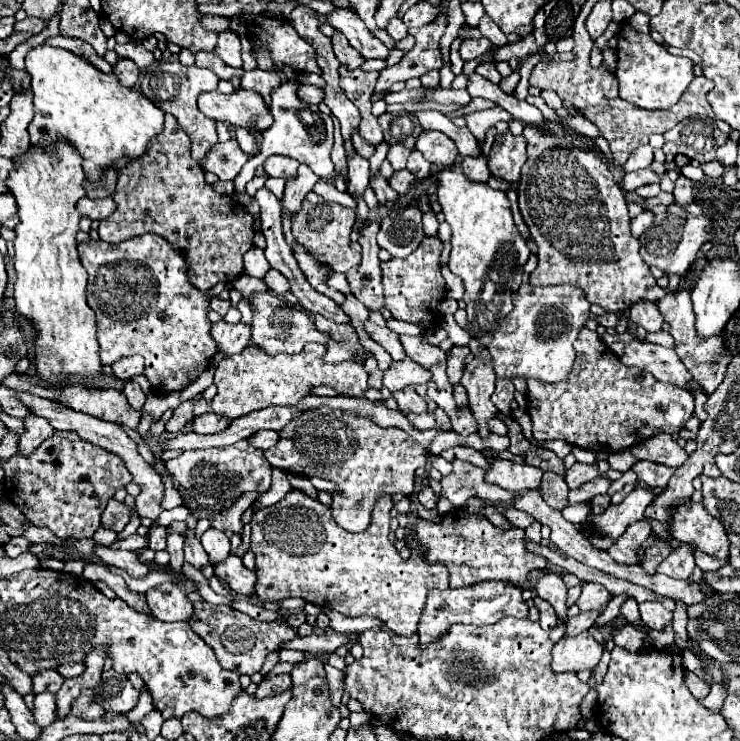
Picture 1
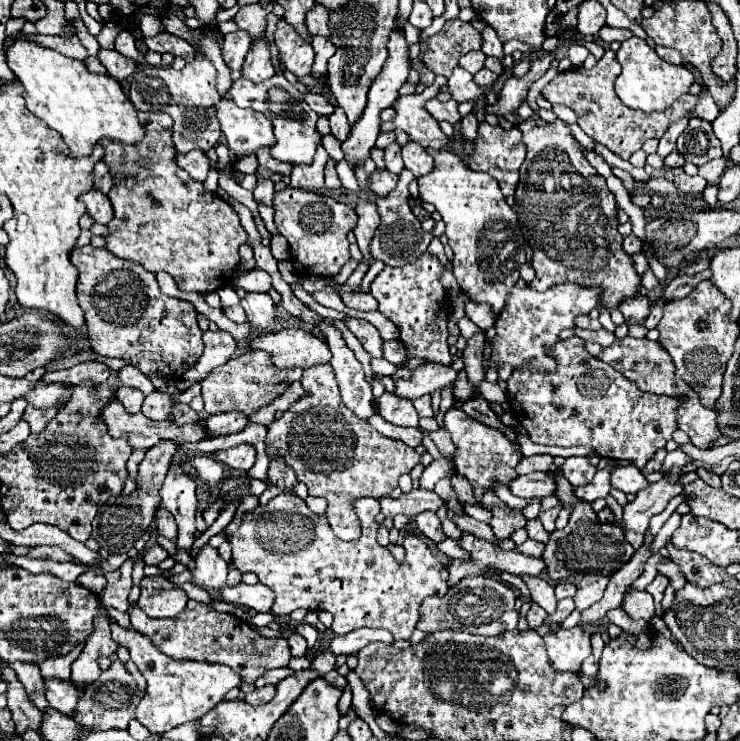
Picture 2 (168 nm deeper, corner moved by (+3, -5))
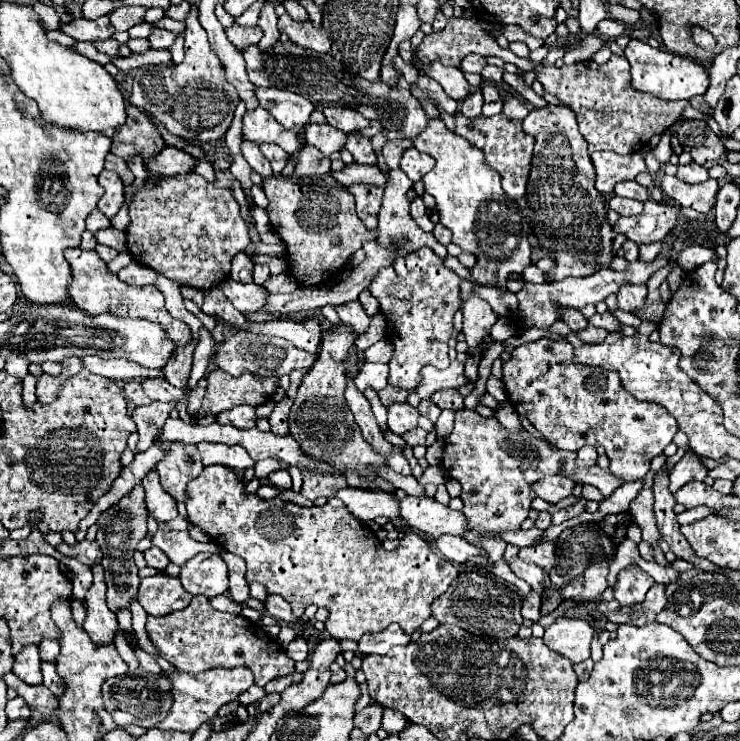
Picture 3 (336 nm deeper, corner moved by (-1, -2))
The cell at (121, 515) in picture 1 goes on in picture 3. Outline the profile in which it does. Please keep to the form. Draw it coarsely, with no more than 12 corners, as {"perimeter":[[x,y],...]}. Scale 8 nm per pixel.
{"perimeter":[[136,485],[98,519],[106,603],[130,609],[146,503]]}

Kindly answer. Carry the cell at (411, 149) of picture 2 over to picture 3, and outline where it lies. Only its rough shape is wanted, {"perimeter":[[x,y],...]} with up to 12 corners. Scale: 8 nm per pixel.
{"perimeter":[[414,147],[404,151],[400,169],[412,183],[420,181],[434,159]]}

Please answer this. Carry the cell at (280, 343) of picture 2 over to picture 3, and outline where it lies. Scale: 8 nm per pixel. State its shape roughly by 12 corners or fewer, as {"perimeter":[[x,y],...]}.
{"perimeter":[[236,331],[214,357],[228,375],[288,375],[314,357],[280,337]]}

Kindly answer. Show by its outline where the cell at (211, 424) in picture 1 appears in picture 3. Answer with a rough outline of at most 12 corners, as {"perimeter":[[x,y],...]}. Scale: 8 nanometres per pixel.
{"perimeter":[[238,405],[216,415],[216,423],[238,429],[256,427],[256,409]]}

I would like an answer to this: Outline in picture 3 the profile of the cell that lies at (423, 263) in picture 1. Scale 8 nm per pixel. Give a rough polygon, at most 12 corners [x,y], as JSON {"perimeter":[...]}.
{"perimeter":[[432,249],[396,259],[368,291],[392,343],[388,383],[446,369],[460,277]]}

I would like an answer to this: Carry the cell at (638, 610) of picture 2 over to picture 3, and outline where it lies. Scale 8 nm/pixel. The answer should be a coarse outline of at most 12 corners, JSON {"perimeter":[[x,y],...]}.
{"perimeter":[[636,565],[618,573],[614,599],[642,603],[654,579]]}

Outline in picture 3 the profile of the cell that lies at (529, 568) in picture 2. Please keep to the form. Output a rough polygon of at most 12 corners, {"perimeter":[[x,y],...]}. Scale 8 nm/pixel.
{"perimeter":[[554,541],[520,549],[520,557],[548,573],[556,563]]}

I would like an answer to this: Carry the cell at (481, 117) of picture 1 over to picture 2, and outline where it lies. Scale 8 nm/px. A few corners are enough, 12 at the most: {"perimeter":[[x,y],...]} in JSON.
{"perimeter":[[436,98],[426,102],[430,114],[440,122],[448,120],[458,124],[456,100],[438,102]]}

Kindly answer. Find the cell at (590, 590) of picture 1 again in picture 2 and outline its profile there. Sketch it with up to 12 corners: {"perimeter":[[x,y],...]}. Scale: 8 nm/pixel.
{"perimeter":[[586,574],[574,596],[576,610],[598,602],[608,578]]}

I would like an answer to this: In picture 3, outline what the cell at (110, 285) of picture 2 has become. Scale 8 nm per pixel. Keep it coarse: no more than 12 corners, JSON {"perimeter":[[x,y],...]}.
{"perimeter":[[66,249],[68,295],[88,315],[160,323],[176,345],[188,325],[154,285],[132,287],[96,251]]}

